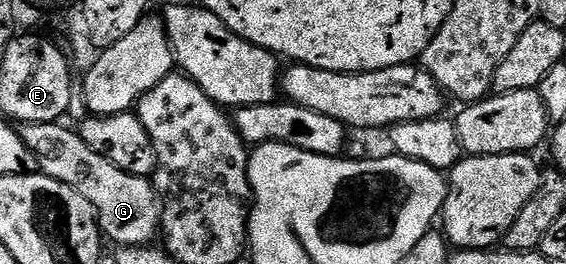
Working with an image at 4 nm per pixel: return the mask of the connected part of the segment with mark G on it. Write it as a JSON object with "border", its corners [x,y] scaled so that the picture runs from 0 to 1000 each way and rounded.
{"border":[[[51,462],[32,481],[37,530],[44,530],[58,591],[65,591],[71,648],[94,682],[108,697],[122,697],[122,712],[143,727],[143,742],[150,742],[150,758],[157,758],[157,773],[168,792],[177,875],[191,905],[196,898],[205,917],[201,924],[205,936],[258,932],[272,920],[272,902],[276,913],[284,871],[284,754],[274,731],[272,701],[258,674],[244,674],[207,636],[207,621],[186,606],[186,591],[164,576],[164,561],[157,561],[157,545],[150,545],[150,530],[143,530],[143,515],[127,481],[124,492],[111,473],[104,462]]]}

